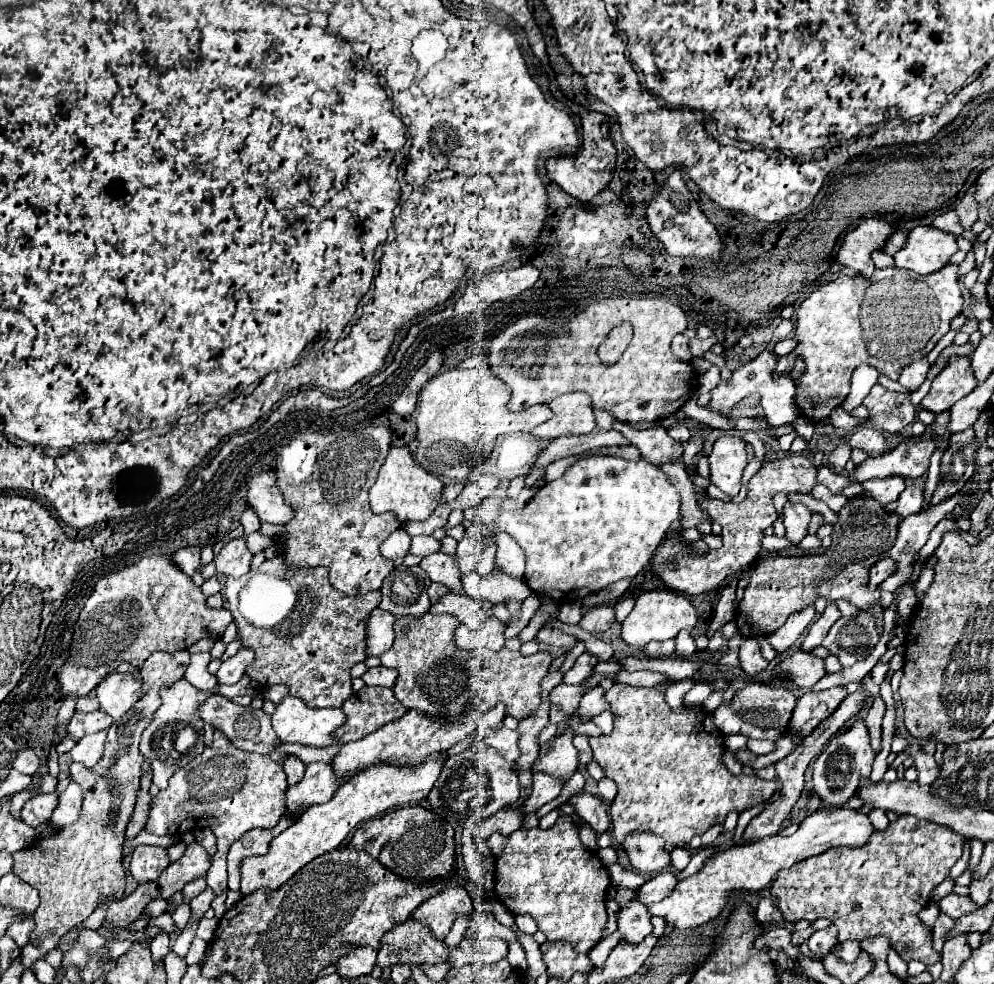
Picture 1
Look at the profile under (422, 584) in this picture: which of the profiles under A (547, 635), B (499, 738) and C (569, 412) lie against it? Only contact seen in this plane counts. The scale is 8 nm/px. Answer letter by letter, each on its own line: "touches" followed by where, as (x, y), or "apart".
A: apart
B: apart
C: apart

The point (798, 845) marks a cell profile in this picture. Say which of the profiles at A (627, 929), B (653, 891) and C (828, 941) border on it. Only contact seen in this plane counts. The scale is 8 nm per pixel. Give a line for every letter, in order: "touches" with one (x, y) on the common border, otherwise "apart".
A: touches (648, 911)
B: touches (665, 897)
C: apart

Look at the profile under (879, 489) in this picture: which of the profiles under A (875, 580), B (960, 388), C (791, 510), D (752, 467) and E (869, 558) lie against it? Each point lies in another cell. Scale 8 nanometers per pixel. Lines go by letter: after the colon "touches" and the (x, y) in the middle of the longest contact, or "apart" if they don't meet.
A: apart
B: apart
C: apart
D: apart
E: touches (875, 499)

